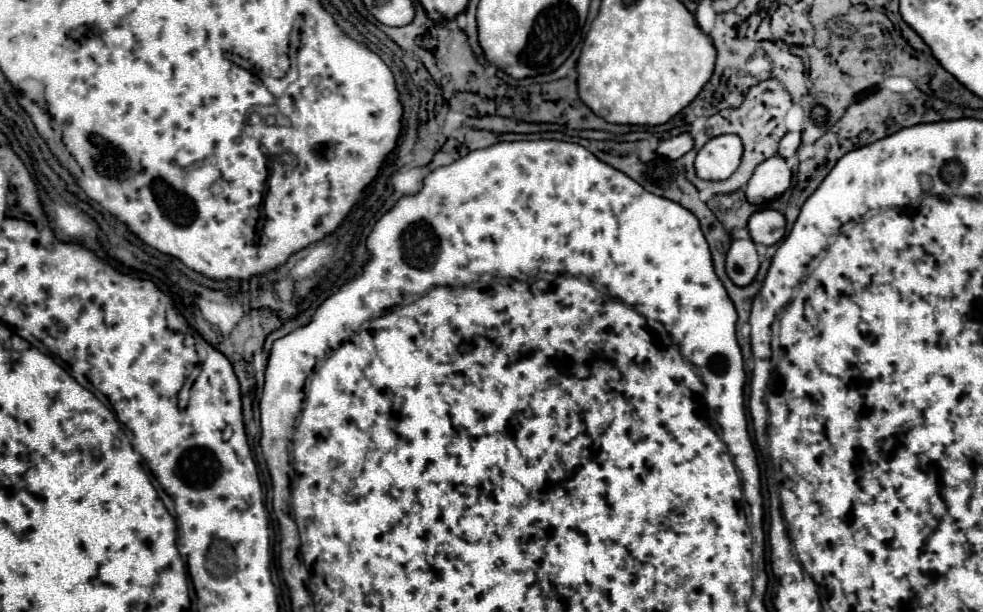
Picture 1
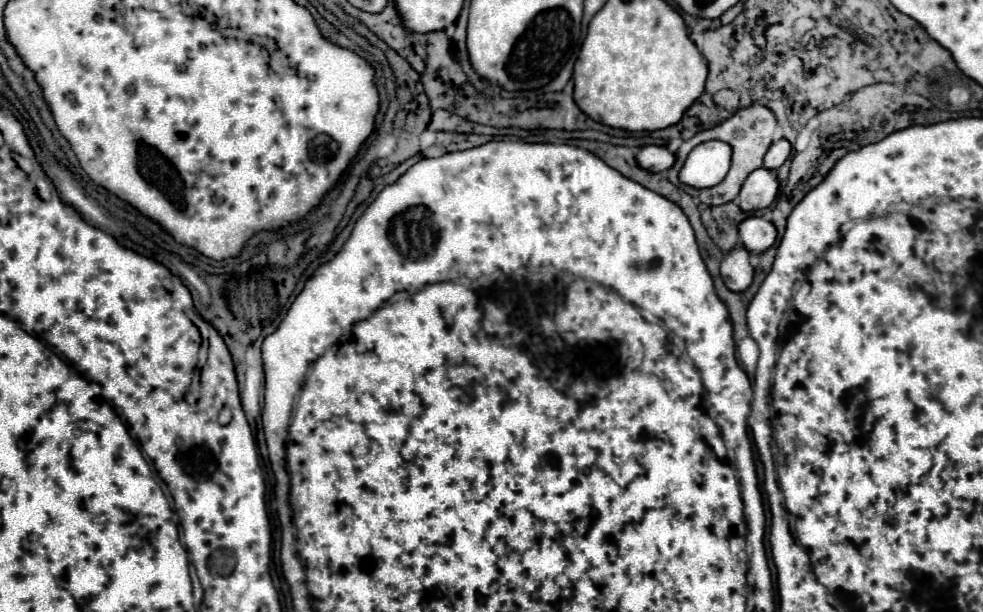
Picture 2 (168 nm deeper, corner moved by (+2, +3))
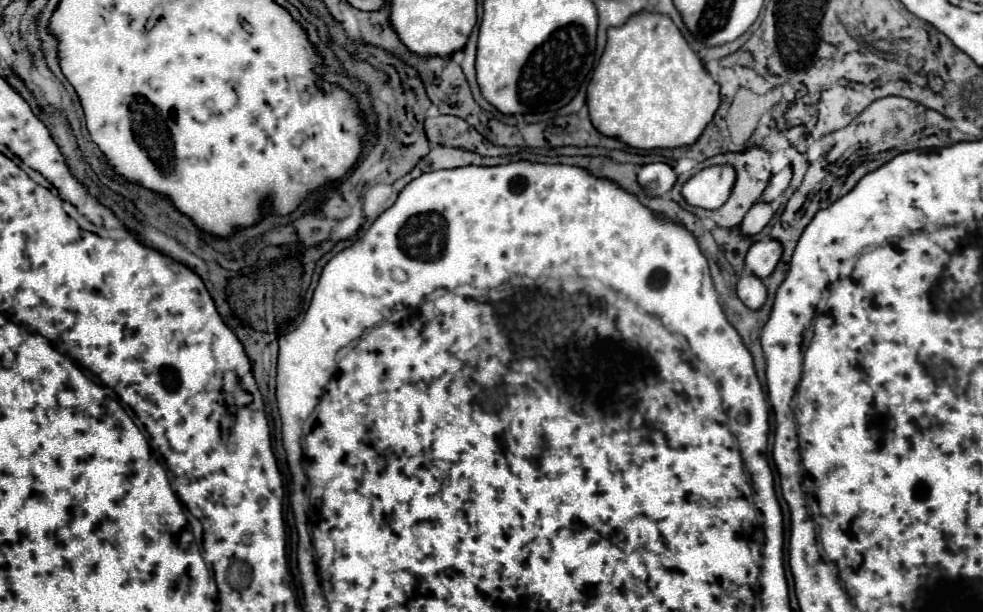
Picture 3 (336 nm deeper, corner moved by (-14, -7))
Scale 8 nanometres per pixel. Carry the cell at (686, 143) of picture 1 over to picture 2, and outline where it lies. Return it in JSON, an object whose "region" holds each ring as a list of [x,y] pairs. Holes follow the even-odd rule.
{"region":[[[648,145],[648,147],[640,149],[640,153],[636,155],[636,163],[642,169],[650,171],[650,173],[662,173],[662,171],[666,171],[666,169],[672,167],[674,155],[666,147]]]}

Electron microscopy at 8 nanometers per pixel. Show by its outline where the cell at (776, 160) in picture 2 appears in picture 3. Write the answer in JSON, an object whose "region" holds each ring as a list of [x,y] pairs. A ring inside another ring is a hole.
{"region":[[[788,165],[788,167],[784,167],[780,173],[776,173],[776,175],[770,179],[768,187],[764,189],[762,199],[764,199],[764,201],[774,201],[774,199],[790,185],[790,179],[792,179],[792,167]]]}

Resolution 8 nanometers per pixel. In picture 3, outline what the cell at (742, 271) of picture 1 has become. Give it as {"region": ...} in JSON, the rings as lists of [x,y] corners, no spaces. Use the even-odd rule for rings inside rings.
{"region":[[[744,273],[740,279],[738,279],[738,297],[742,299],[742,303],[750,309],[760,309],[766,301],[766,287],[762,283],[760,277],[752,275],[752,273]]]}

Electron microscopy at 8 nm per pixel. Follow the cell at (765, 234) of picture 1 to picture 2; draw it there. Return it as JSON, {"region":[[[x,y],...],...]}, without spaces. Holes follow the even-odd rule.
{"region":[[[748,217],[740,223],[738,227],[738,235],[740,235],[740,243],[742,247],[752,253],[764,253],[768,247],[774,245],[776,241],[776,227],[760,217]]]}

